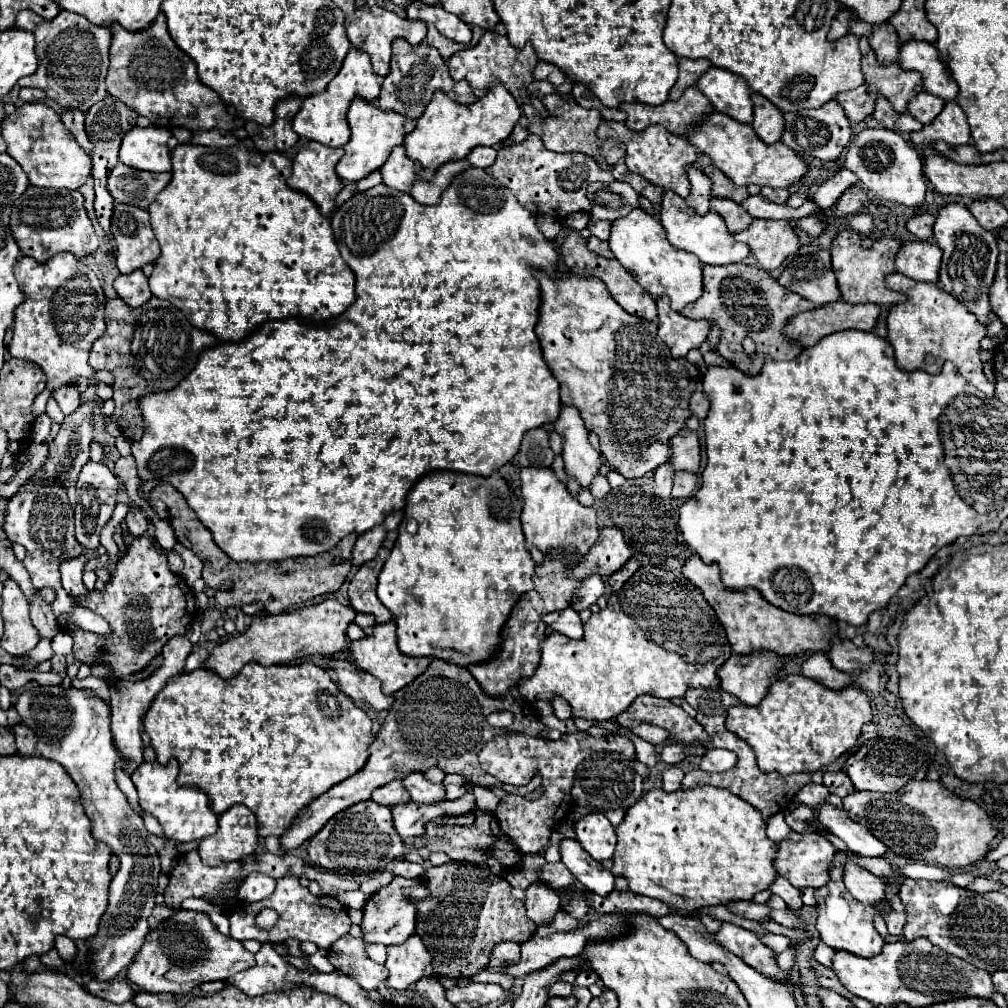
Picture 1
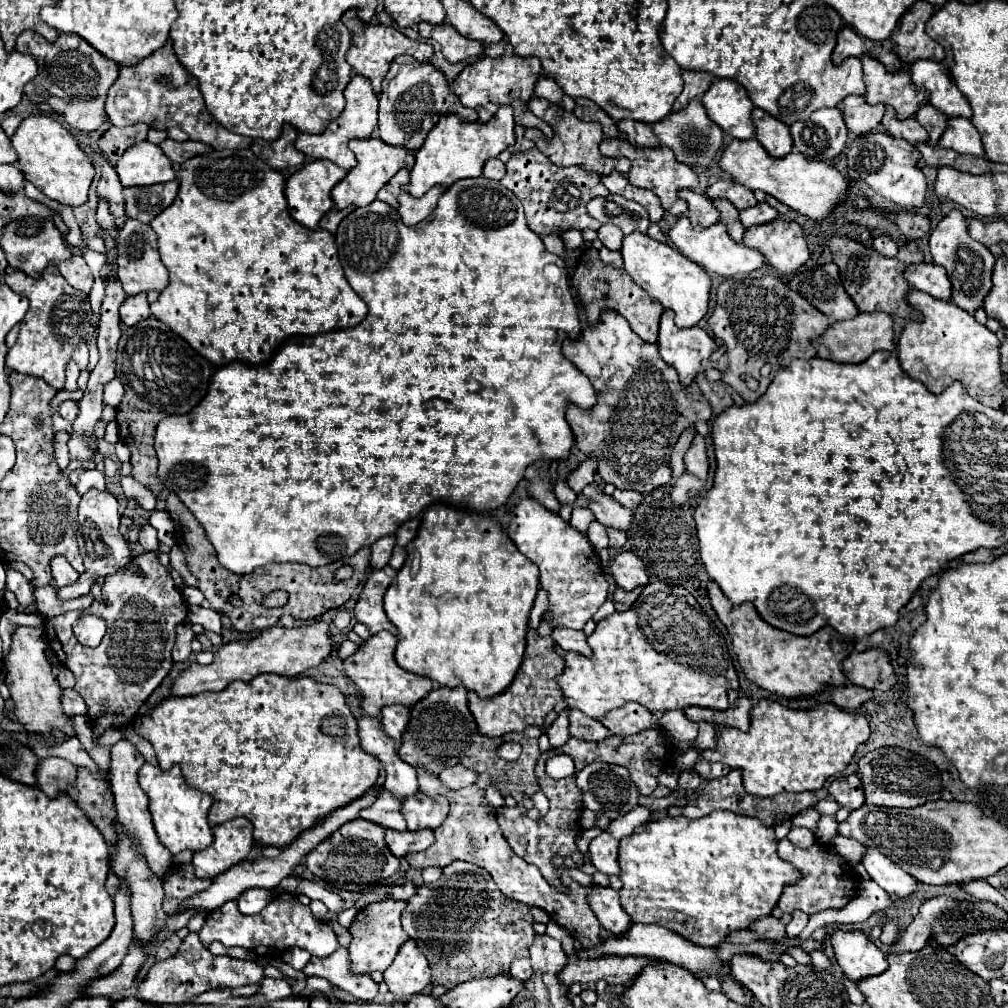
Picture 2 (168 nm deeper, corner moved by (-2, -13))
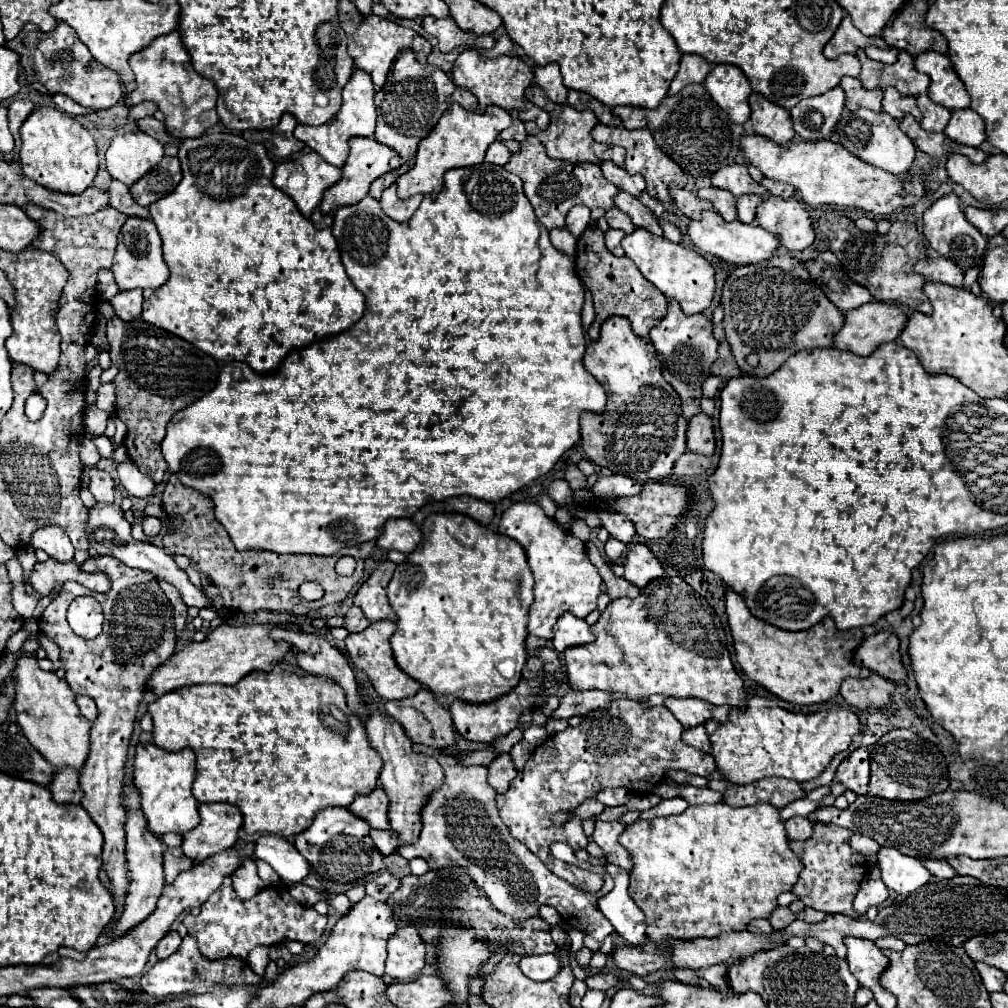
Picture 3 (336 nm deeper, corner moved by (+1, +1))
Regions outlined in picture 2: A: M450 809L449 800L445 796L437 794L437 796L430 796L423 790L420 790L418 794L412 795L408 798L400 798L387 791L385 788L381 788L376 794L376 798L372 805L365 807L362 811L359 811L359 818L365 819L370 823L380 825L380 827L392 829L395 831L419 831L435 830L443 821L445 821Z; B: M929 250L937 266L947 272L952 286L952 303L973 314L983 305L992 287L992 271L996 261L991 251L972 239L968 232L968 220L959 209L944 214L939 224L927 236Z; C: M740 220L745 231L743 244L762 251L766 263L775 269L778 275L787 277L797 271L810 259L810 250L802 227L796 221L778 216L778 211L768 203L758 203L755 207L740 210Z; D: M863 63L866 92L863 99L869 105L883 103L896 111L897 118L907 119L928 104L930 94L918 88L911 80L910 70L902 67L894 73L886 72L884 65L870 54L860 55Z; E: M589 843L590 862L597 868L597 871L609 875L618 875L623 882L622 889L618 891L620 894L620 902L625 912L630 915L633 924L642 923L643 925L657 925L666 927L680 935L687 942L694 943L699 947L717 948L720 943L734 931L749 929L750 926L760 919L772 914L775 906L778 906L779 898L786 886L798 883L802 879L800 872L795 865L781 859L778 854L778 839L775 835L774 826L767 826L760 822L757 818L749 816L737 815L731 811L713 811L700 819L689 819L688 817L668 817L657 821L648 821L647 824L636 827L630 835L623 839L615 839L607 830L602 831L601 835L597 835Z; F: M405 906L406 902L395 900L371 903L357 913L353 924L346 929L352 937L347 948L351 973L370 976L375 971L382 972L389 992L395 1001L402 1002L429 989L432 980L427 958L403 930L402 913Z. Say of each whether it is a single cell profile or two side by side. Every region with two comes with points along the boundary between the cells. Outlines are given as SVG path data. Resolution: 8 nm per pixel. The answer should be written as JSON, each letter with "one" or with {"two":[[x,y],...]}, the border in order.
{"A":{"two":[[402,798],[399,810],[405,821],[406,829]]},"B":"one","C":{"two":[[777,216],[768,222],[750,226],[746,230]]},"D":"one","E":{"two":[[620,840],[617,847],[619,875]]},"F":{"two":[[410,938],[398,949],[388,967],[382,972]]}}

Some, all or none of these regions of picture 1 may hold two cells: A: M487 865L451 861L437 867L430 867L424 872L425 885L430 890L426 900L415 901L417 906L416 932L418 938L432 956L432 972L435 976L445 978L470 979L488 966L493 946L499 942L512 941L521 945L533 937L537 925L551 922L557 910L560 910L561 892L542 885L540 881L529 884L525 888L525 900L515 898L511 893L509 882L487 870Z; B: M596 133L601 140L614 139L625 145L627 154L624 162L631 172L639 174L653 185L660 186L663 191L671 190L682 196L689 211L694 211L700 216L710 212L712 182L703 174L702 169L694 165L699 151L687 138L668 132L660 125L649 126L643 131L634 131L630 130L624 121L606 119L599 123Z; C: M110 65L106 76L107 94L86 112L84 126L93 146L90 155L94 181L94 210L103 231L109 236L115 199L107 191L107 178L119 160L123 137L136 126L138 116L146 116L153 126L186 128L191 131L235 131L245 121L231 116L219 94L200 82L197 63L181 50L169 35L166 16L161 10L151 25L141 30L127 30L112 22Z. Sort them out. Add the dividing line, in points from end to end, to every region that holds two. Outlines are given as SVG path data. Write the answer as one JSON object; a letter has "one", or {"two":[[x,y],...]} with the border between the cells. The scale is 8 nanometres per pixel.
{"A":{"two":[[524,901],[525,913],[536,925]]},"B":{"two":[[693,165],[690,164],[685,170],[689,182],[689,193],[684,199]]},"C":{"two":[[107,93],[117,97],[138,115]]}}

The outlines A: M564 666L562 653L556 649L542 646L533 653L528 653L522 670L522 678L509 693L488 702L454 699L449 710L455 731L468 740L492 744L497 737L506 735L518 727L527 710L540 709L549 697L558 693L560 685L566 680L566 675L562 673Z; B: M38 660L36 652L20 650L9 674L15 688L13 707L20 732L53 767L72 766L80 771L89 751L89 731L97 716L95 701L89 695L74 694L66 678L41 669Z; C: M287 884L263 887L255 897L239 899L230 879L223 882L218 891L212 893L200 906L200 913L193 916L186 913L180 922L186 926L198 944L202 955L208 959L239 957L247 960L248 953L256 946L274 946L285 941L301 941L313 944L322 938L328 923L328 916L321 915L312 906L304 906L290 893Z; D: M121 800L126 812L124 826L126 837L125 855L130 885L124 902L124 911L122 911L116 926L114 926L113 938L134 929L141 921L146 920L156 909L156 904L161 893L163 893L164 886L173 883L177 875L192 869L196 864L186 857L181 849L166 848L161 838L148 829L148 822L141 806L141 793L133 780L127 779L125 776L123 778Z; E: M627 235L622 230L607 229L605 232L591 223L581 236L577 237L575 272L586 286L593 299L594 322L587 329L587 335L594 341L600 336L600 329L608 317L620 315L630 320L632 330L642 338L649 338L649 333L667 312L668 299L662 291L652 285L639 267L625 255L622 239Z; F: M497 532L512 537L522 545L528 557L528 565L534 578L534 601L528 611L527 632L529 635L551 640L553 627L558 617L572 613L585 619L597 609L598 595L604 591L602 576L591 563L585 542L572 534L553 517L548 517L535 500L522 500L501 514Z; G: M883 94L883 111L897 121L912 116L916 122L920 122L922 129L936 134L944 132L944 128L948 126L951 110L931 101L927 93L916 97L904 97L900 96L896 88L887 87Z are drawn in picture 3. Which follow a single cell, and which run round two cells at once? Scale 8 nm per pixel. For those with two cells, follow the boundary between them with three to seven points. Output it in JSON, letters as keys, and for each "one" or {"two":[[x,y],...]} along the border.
{"A":"one","B":{"two":[[75,694],[74,701],[79,712],[91,722]]},"C":"one","D":{"two":[[166,848],[162,855],[165,884]]},"E":{"two":[[605,232],[605,246],[614,254],[624,255]]},"F":"one","G":{"two":[[916,97],[916,103],[922,115],[918,121]]}}

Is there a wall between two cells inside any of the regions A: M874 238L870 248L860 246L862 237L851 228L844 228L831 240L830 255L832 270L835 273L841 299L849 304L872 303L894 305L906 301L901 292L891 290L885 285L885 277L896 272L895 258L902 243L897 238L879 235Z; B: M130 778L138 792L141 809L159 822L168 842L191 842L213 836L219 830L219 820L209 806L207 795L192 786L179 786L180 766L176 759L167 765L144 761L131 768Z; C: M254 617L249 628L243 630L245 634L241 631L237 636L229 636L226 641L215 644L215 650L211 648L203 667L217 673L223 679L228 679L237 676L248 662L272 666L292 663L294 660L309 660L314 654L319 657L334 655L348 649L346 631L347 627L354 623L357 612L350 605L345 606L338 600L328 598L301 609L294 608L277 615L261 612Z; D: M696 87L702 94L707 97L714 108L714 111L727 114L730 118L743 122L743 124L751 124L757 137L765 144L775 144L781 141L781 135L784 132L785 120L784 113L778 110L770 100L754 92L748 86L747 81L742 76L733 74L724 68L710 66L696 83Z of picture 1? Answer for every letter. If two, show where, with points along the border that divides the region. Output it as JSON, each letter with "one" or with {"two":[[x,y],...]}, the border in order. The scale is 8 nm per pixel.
{"A":"one","B":"one","C":"one","D":{"two":[[751,90],[749,92],[753,107],[751,124]]}}

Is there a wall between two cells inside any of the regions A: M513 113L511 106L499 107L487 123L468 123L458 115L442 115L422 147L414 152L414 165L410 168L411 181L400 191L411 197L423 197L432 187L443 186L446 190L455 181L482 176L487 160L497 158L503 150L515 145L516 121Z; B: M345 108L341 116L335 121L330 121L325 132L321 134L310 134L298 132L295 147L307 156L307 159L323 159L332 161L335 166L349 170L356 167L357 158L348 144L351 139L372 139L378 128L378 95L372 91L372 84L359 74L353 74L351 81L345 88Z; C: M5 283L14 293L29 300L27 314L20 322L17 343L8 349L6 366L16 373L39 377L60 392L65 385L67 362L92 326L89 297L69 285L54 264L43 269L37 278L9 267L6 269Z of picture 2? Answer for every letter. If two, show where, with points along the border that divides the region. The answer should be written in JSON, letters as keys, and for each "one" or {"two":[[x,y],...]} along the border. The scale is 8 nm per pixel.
{"A":"one","B":"one","C":"one"}

